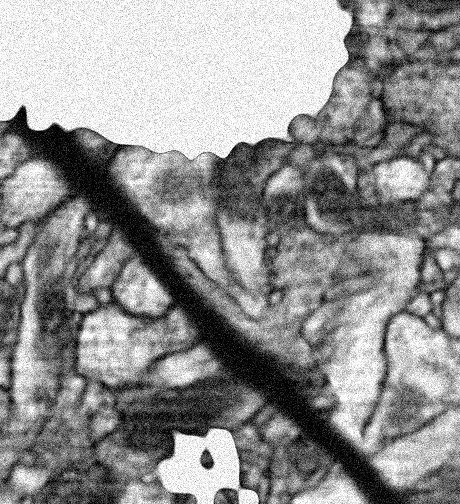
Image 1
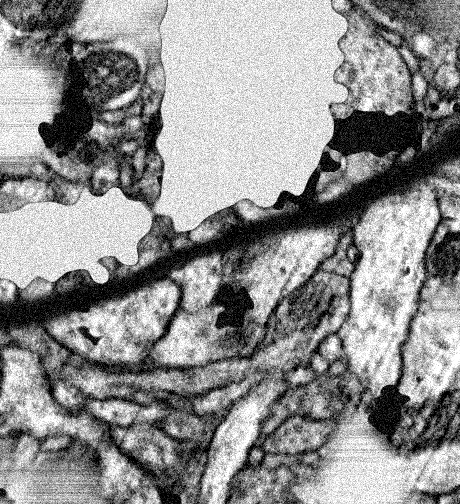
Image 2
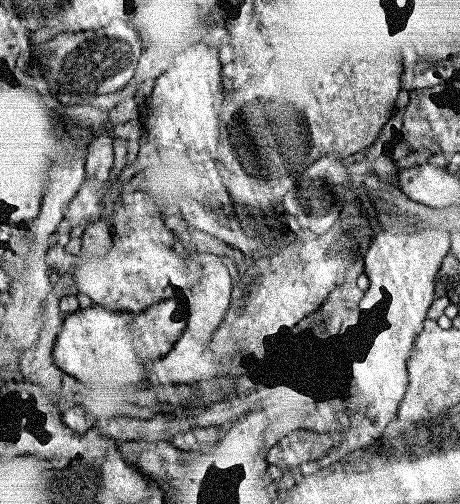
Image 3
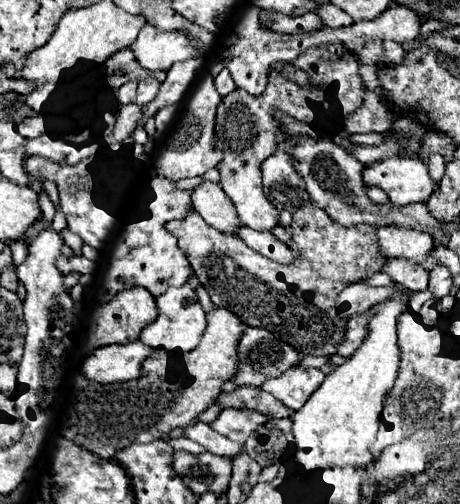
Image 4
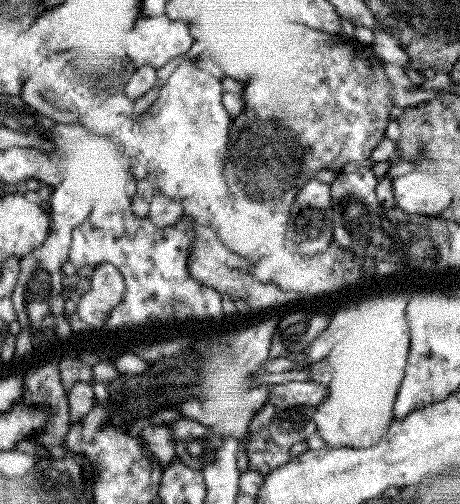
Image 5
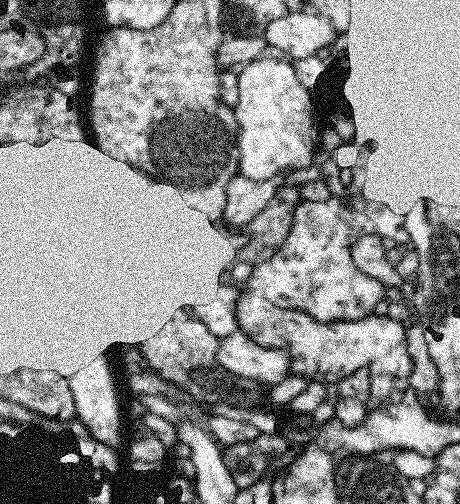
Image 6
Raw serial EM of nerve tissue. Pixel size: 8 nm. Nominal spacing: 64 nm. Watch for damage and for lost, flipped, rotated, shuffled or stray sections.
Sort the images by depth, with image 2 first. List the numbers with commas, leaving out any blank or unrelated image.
2, 3, 6, 5, 1, 4

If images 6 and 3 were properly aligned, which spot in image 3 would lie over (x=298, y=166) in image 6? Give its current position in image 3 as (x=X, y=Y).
(x=162, y=157)

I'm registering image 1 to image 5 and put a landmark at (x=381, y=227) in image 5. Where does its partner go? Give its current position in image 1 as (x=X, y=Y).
(x=360, y=209)

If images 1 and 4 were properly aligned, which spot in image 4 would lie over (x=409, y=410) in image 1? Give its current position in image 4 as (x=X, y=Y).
(x=427, y=402)

